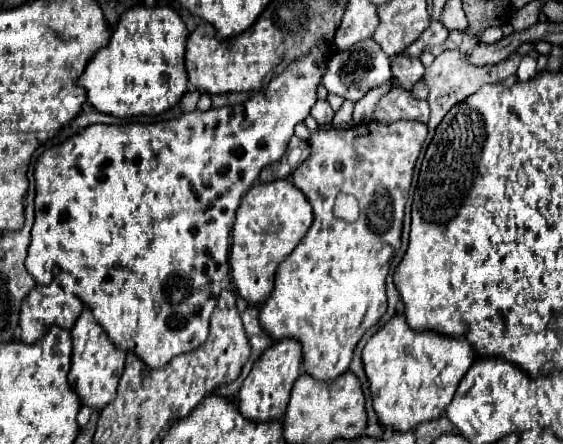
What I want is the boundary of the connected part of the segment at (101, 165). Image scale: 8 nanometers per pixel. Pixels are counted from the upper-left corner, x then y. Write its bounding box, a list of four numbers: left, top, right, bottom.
[26,41,338,369]

